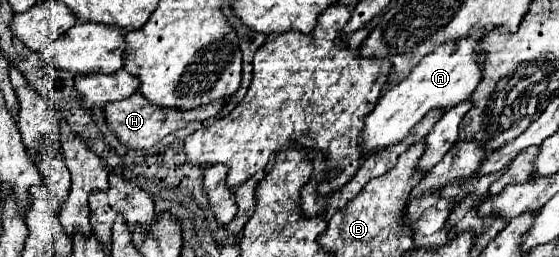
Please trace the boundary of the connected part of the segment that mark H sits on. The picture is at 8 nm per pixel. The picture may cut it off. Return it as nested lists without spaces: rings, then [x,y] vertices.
[[[133,93],[127,99],[107,103],[105,105],[105,117],[107,117],[107,125],[119,137],[121,143],[125,143],[131,149],[149,149],[155,143],[159,143],[165,135],[185,127],[185,123],[189,123],[189,121],[205,121],[209,117],[215,117],[223,109],[223,105],[225,105],[225,99],[221,99],[221,101],[217,99],[217,101],[211,101],[207,105],[201,105],[201,107],[195,107],[195,109],[187,109],[187,111],[183,111],[183,109],[167,109],[167,107],[151,105],[141,93]]]

